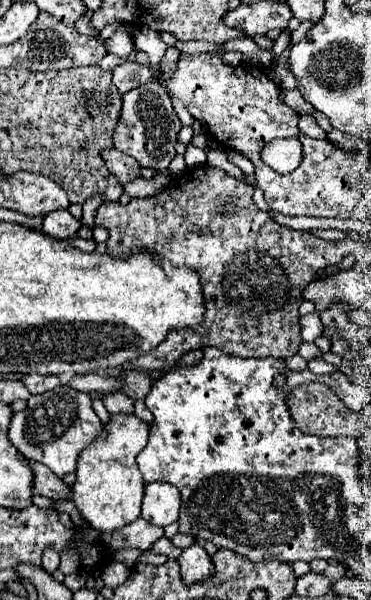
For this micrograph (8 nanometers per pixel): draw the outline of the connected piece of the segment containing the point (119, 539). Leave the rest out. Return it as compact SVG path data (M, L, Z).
M138 518L136 522L128 524L120 534L104 534L102 540L108 548L120 550L120 548L138 548L138 550L150 550L156 540L164 536L164 528L152 526L148 520Z

